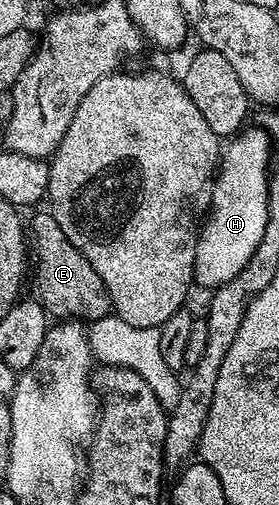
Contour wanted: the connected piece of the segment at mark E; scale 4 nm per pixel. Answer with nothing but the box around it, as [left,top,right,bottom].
[29,213,112,321]

